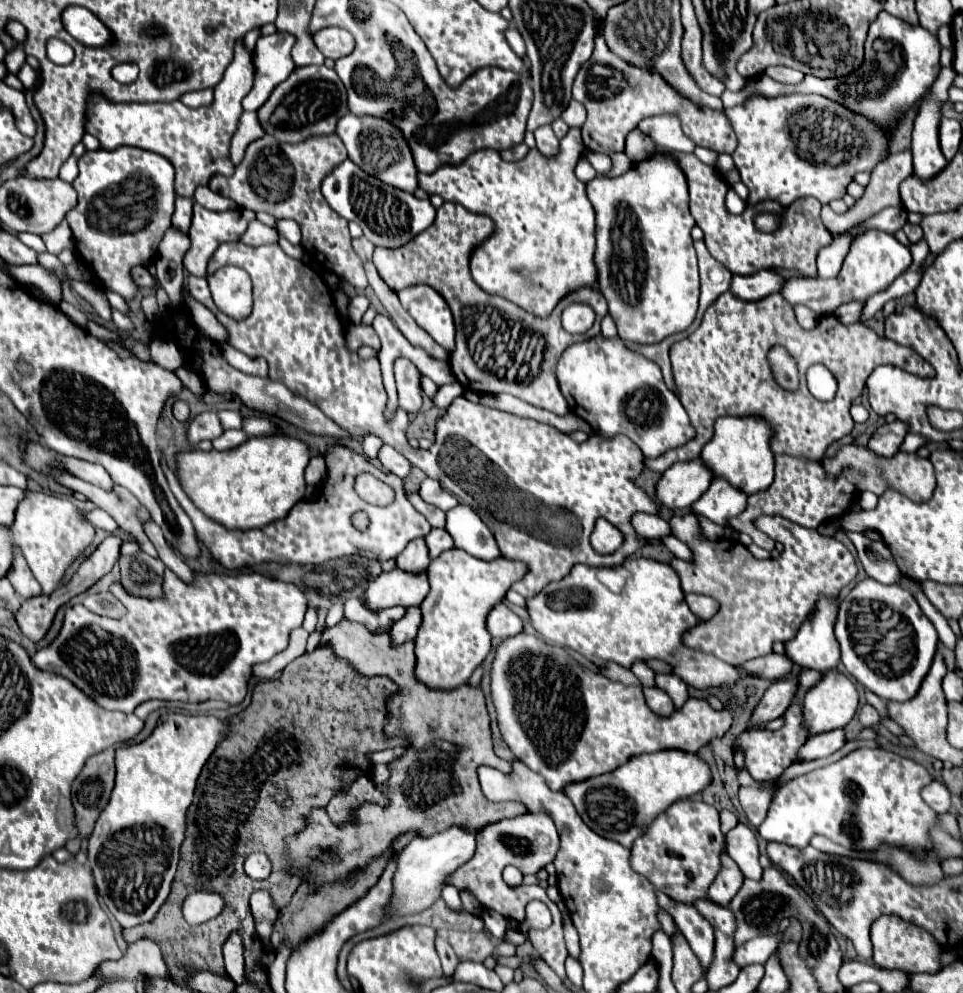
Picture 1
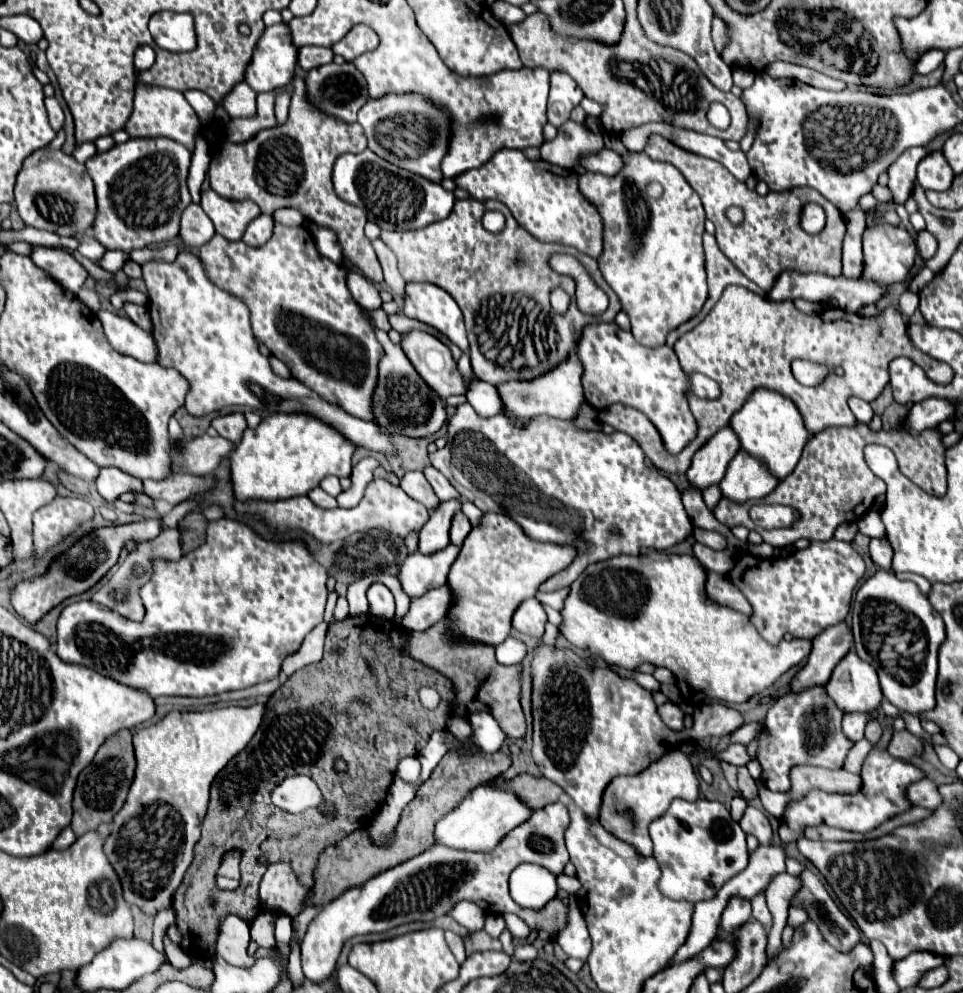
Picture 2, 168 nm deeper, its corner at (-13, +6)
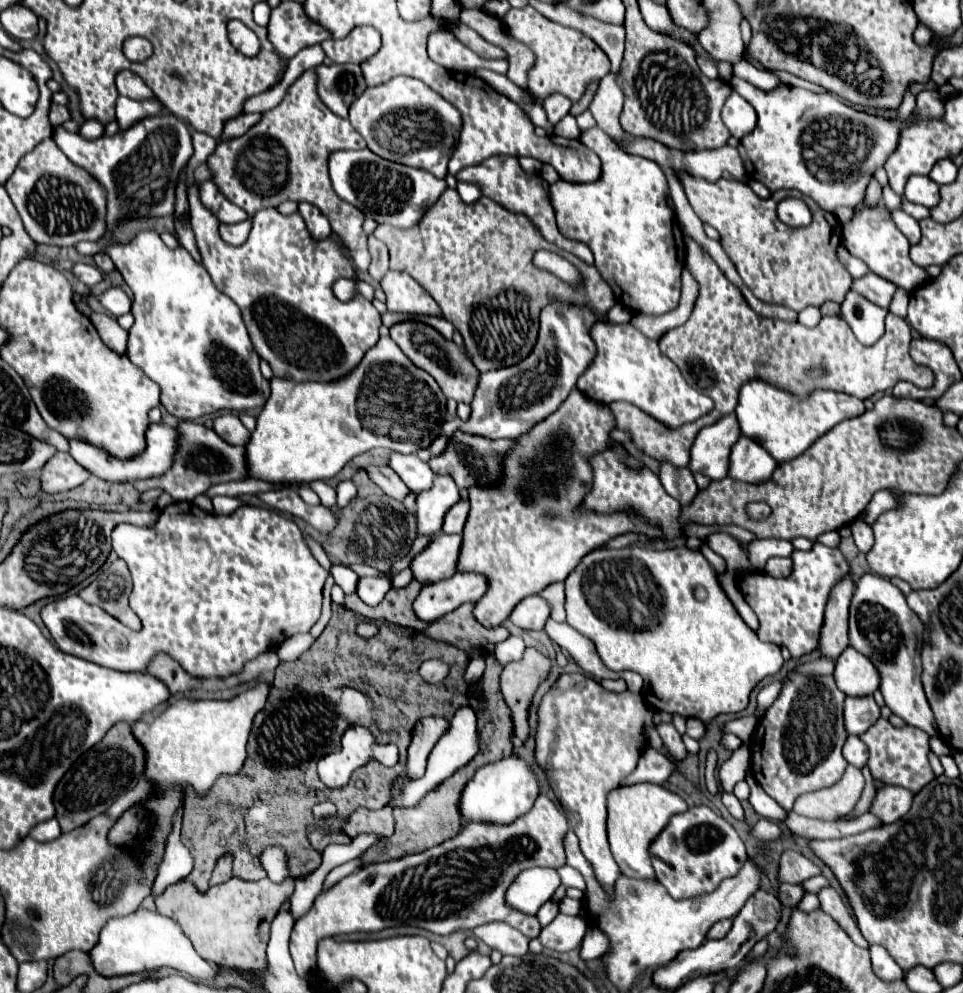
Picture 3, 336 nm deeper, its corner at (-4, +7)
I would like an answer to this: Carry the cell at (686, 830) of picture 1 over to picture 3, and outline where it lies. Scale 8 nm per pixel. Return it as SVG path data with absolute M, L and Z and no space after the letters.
M703 804L693 806L687 812L671 816L671 820L663 828L663 832L649 844L649 854L655 862L653 864L655 878L665 886L665 890L673 898L691 898L691 896L713 892L721 880L735 876L739 872L739 868L743 866L743 862L747 862L747 858L749 858L745 844L741 842L735 828L727 820L723 820L719 814L715 814L709 806L703 806Z

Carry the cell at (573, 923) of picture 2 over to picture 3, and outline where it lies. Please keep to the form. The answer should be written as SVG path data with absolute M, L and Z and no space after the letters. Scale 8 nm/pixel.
M559 912L555 920L541 930L537 940L549 950L569 952L579 948L585 932L587 932L587 922L581 916L569 916Z

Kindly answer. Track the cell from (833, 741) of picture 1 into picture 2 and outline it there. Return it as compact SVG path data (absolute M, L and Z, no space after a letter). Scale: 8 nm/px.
M870 711L870 713L846 713L844 721L842 721L844 735L852 737L852 741L860 741L864 737L864 727L868 725L870 717L878 719L880 713L878 711Z

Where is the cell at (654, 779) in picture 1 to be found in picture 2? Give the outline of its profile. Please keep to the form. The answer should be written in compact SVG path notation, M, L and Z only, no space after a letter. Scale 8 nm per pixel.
M670 751L658 761L654 761L644 773L636 777L616 777L604 791L600 825L616 839L632 845L642 857L652 855L652 841L648 835L648 825L662 817L674 799L696 801L698 799L698 777L682 751Z

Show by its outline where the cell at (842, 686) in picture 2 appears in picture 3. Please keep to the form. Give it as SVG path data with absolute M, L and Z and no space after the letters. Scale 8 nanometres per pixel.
M851 646L835 660L833 676L837 688L845 696L863 698L871 696L879 688L879 674L875 666Z

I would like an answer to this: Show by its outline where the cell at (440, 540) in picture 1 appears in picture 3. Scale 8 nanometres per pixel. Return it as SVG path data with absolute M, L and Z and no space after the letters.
M459 500L445 516L445 524L443 524L443 532L445 534L461 534L465 520L467 520L467 512L469 512L469 502L467 500Z

